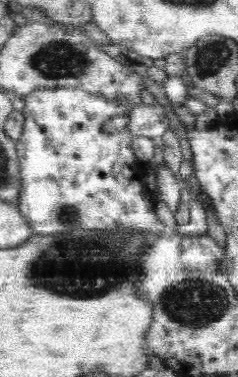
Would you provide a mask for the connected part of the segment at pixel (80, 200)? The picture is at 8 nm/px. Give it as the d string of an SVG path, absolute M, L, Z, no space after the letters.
M46 89L36 91L23 99L25 100L25 107L22 110L25 116L25 127L22 136L17 139L17 149L21 166L21 188L17 205L24 220L32 227L34 233L54 234L54 232L76 230L76 228L112 228L112 226L120 226L121 224L122 226L131 226L132 228L149 228L158 237L162 235L162 223L148 209L146 193L144 193L142 181L140 181L142 179L142 172L138 172L140 170L138 168L138 160L134 157L133 151L130 148L132 136L122 132L104 133L101 128L103 122L109 118L127 114L131 109L130 106L108 102L101 96L88 94L88 90L82 91L80 89Z

